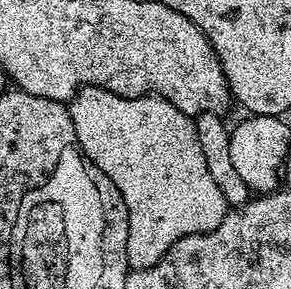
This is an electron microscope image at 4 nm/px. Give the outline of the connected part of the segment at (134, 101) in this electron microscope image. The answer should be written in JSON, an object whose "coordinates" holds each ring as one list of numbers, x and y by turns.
{"coordinates":[[87,85,78,90,74,95,73,101,68,105,70,118,76,127,76,135,83,153,86,154,87,162,99,174,103,173,109,184,115,185,118,188,118,194,124,199,124,203,128,207,128,263,131,270,147,269,158,262,172,247,172,243,176,243,180,239,184,239,188,235,196,235,197,233,207,233,216,227,220,227,220,223,225,219,228,206,224,195,220,191,220,187,216,187,216,179,212,179,212,171,208,171,208,163,204,159,204,151,200,147,200,139,195,122,192,120,191,114,180,111,172,102,165,101,162,97,121,97,107,89,100,87,92,87]]}

